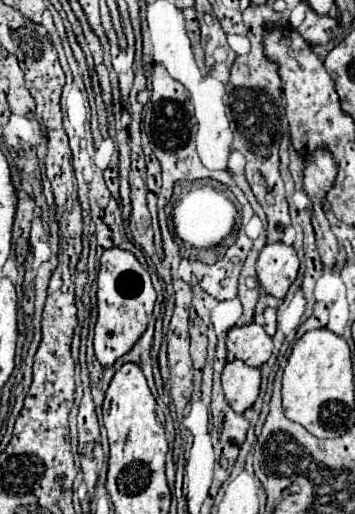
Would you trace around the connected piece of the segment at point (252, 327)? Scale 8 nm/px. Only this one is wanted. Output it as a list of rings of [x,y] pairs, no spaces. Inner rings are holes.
[[[254,321],[242,327],[230,329],[226,337],[226,347],[230,355],[234,355],[236,359],[242,359],[252,367],[260,367],[272,355],[272,339],[264,331],[264,327]]]

